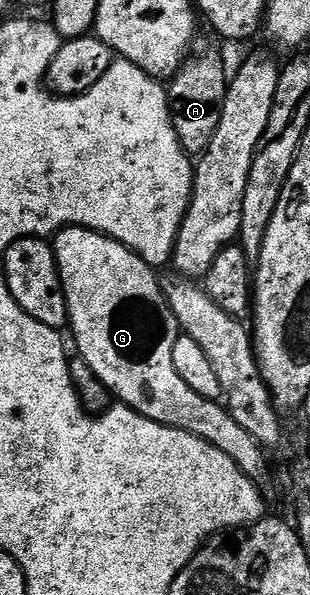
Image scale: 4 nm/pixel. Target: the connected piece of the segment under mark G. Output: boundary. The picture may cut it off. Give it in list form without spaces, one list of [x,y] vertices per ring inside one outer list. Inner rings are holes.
[[[65,225],[53,234],[52,244],[66,296],[68,329],[74,332],[74,341],[78,344],[77,356],[86,361],[98,380],[121,404],[130,406],[156,423],[188,431],[212,443],[212,447],[220,447],[220,451],[224,451],[224,455],[236,462],[244,475],[248,475],[248,479],[252,479],[252,483],[262,492],[263,498],[270,499],[274,493],[274,481],[270,478],[269,467],[266,466],[267,454],[259,442],[236,419],[232,419],[225,404],[196,395],[196,391],[192,391],[192,387],[188,387],[188,383],[184,383],[184,379],[176,375],[176,367],[172,363],[172,347],[176,347],[180,330],[176,315],[162,293],[159,274],[154,274],[157,272],[150,264],[140,259],[140,255],[136,255],[128,247],[124,247],[124,243],[85,229],[83,225]]]

